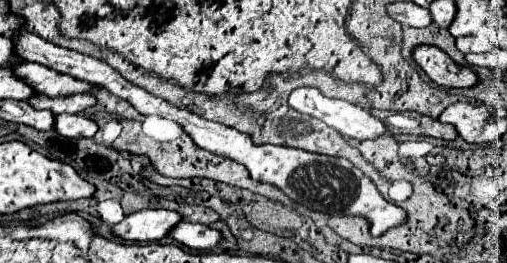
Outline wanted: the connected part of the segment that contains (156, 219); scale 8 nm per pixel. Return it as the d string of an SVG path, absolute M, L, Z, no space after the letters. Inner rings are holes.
M138 210L124 216L122 222L112 226L112 234L132 242L154 242L166 236L182 218L170 210Z

